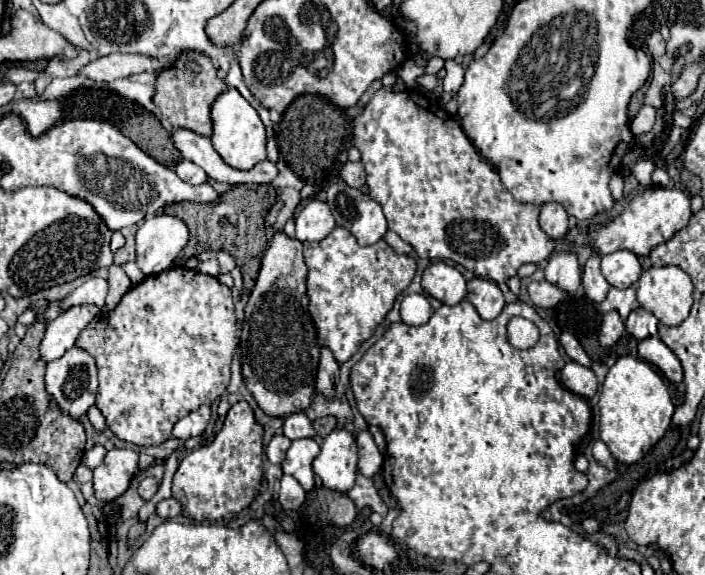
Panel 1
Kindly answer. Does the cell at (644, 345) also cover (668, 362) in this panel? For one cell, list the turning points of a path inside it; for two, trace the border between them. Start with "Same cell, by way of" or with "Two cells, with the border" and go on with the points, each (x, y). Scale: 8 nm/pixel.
Same cell, by way of (666, 357)

